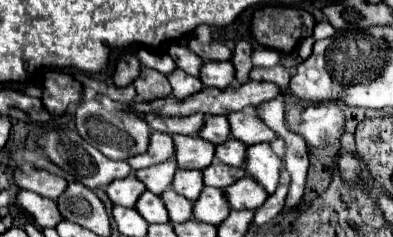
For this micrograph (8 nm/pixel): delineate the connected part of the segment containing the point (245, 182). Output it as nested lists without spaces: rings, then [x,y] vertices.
[[[244,176],[236,184],[224,188],[224,198],[232,210],[256,210],[264,204],[268,194],[260,184],[256,184],[256,180],[248,180],[248,176]]]

